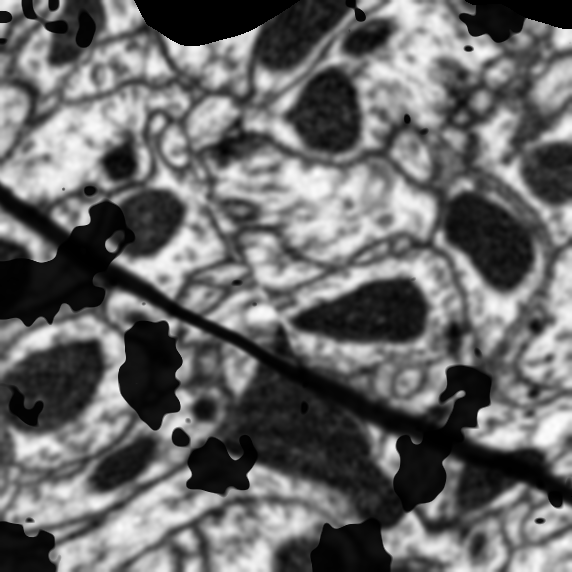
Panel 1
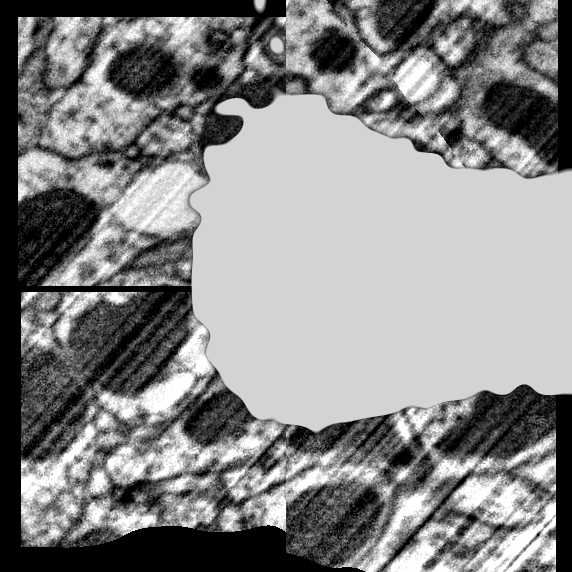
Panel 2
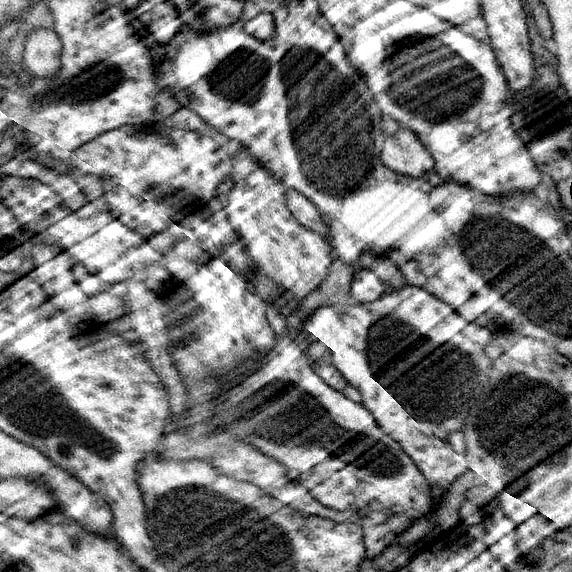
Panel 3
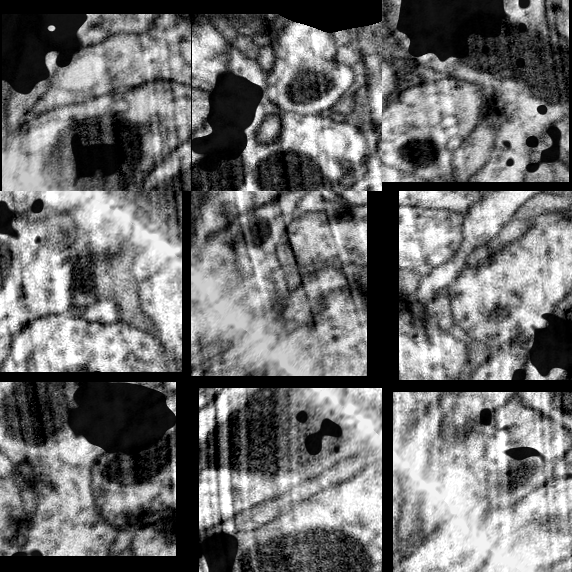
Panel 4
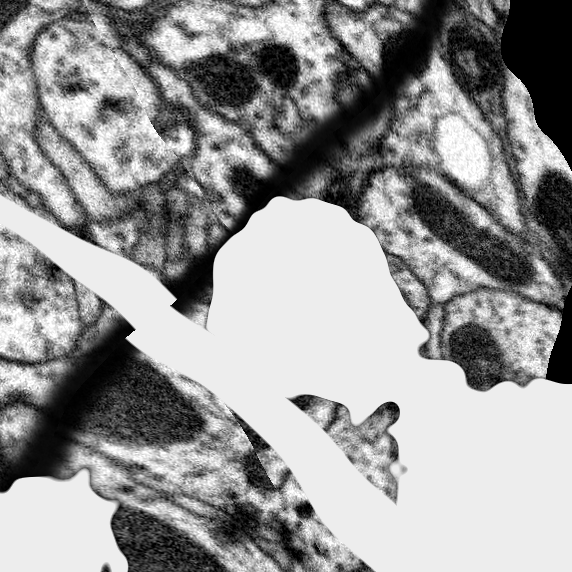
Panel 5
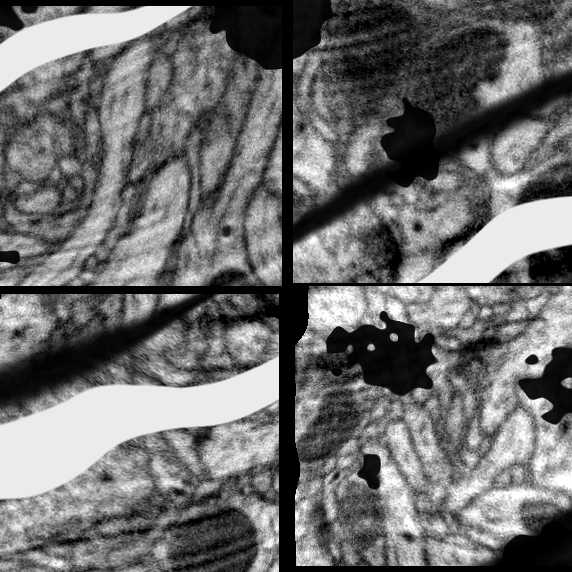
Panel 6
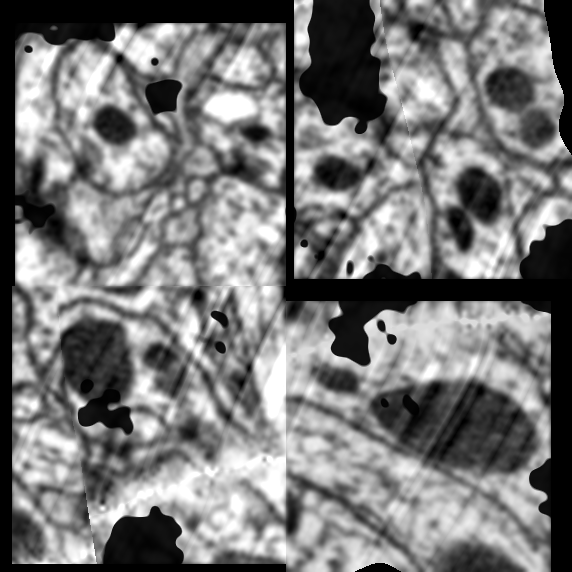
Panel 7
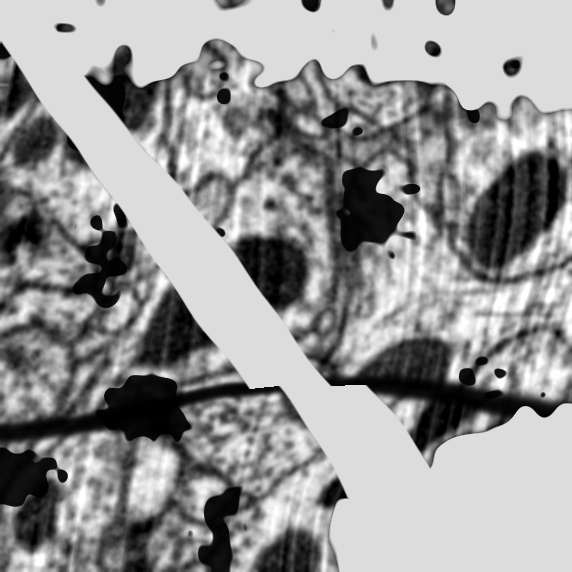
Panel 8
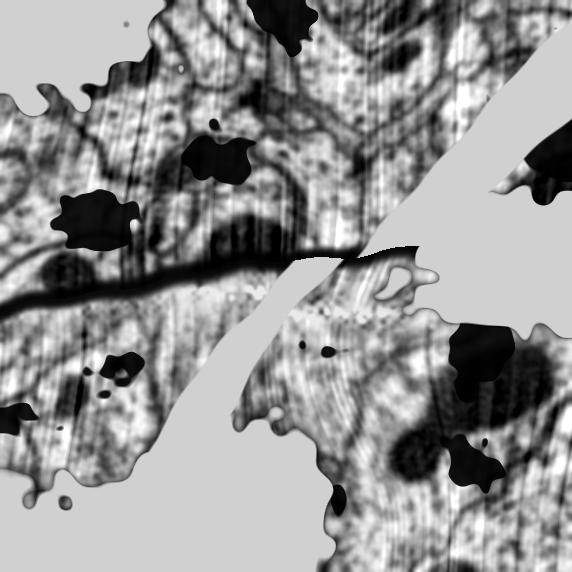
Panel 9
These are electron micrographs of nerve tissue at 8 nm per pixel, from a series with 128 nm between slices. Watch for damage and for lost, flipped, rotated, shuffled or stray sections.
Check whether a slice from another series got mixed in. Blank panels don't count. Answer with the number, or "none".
6

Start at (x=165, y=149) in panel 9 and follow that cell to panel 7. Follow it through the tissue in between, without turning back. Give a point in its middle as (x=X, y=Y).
(x=108, y=366)

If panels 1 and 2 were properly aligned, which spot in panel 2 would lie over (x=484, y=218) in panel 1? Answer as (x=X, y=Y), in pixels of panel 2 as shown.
(x=539, y=113)

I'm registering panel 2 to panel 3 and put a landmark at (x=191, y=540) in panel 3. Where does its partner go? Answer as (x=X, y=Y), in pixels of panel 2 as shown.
(x=348, y=529)

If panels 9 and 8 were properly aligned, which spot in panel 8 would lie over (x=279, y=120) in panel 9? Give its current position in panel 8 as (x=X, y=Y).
(x=272, y=123)

